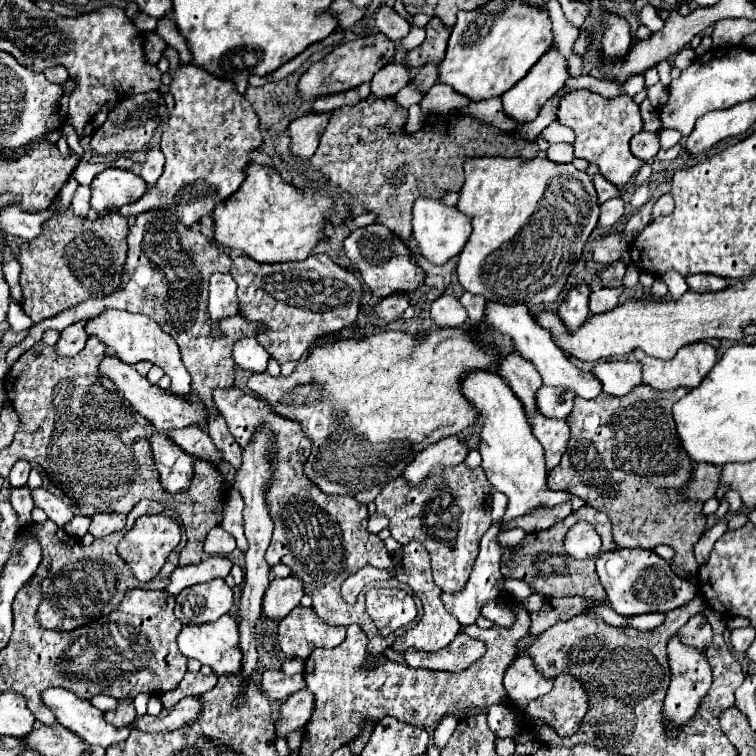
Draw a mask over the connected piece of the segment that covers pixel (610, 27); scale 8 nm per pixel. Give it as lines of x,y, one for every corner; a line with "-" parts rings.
614,13
604,15
604,21
606,21
606,31
604,31
604,37
602,37
604,55
614,59
614,61
626,57
626,53
628,53
628,49
632,45
630,25
622,17
618,17

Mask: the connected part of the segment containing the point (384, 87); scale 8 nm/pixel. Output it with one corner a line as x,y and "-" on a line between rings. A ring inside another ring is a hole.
388,63
382,67
370,81
372,85
372,95
376,97
392,97
396,95
402,87
406,87
410,81
410,71
406,65
400,63

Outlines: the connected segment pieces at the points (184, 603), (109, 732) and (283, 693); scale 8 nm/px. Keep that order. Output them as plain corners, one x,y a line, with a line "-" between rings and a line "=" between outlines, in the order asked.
212,579
208,583
198,583
180,591
176,597
174,615
184,625
210,623
226,615
232,603
234,593
224,579
=
46,689
42,701
48,709
54,711
60,725
74,731
88,745
100,745
104,749
118,745
131,733
130,727
117,729
104,721
104,713
96,709
90,701
78,699
66,689
=
276,669
264,671
262,683
260,683
262,691
264,691
270,699
274,699
274,701
284,701
284,699
288,699
292,693
300,691
300,685
304,685
304,681
302,681
300,675
288,677
288,675
284,675
282,671
276,671

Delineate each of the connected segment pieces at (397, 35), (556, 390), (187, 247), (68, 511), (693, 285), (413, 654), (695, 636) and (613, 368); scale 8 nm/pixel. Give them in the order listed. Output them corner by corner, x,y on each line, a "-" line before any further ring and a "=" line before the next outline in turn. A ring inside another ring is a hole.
382,7
376,15
376,25
378,25
378,31
384,33
388,39
392,41
400,41
408,35
408,21
404,21
394,9
390,7
=
542,385
536,391
536,403
538,411
546,417
568,417
568,413
574,407
576,393
564,387
546,387
=
152,209
146,213
140,213
132,219
128,231
128,257
124,263
122,283
112,295
106,295
102,299
88,299
80,305
74,305
72,309
66,309
64,313
58,313
54,317
44,319
42,323
34,325
28,333
28,337
8,351
6,363
14,365
32,345
36,345
44,332
49,329
62,331
68,325
96,317
96,313
102,313
104,309
124,309
130,313
142,313
152,317
168,335
172,335
180,347
182,363
188,369
192,377
192,389
200,397
204,405
208,405
212,417
208,423
208,435
212,437
214,445
224,453
224,461
228,461
234,469
242,463
242,447
236,443
236,439
230,435
228,425
220,411
216,409
212,401
214,389
230,389
234,385
234,359
230,355
232,345
238,339
244,337
256,337
260,333
260,325
252,325
244,321
244,317
224,317
220,321
220,339
212,337
212,319
208,317
208,279
214,271
230,271
230,257
208,237
204,237
200,231
186,229
172,213
164,209
-
164,265
170,265
170,281
164,273
=
32,489
32,497
36,507
40,507
58,527
64,527
74,517
73,507
46,489
=
692,275
692,277
686,277
686,283
692,291
698,291
698,293
708,293
708,291
720,291
720,289
726,289
726,279
718,277
718,275
=
458,633
450,645
434,653
424,653
418,649
408,649
404,653
404,663
408,667
422,667
432,671
464,671
474,665
484,655
484,643
=
702,613
690,617
690,621
678,629
678,637
682,639
682,643
698,649
698,651
706,651
712,643
712,627
706,621
706,617
=
600,361
600,363
594,367
594,375
602,381
604,391
610,393
610,395
616,395
616,397
624,397
624,395
628,395
632,389
636,389
638,385
644,385
640,361

